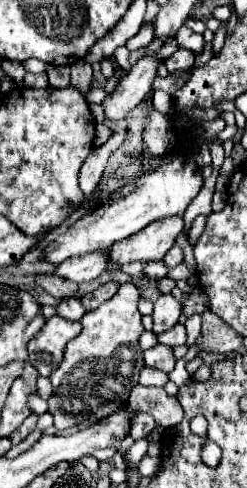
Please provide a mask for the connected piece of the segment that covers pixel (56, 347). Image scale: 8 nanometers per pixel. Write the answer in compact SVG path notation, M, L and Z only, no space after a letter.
M50 317L46 325L30 339L28 343L28 355L30 363L36 367L36 371L42 377L48 377L62 361L64 347L70 339L74 339L80 333L80 323L72 323L60 317Z

